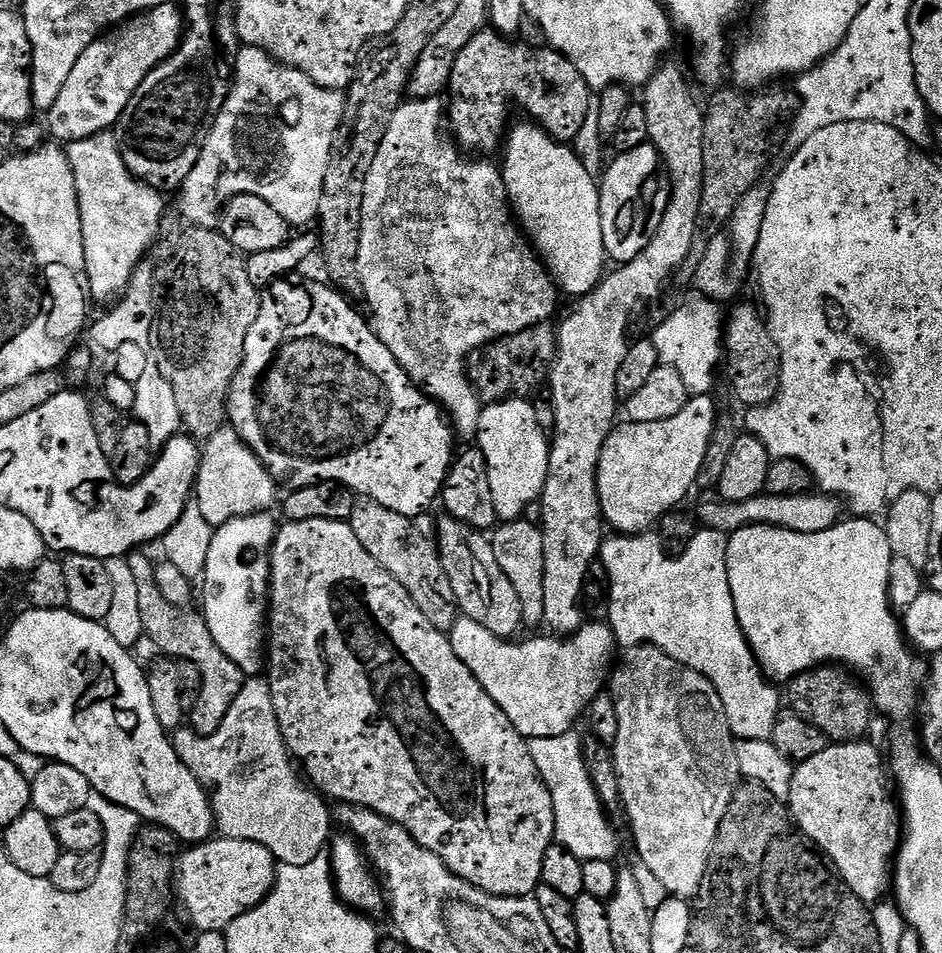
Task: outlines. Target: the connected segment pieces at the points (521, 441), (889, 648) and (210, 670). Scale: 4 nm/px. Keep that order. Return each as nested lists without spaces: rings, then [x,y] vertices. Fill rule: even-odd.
[[[524,398],[492,402],[480,413],[475,443],[486,458],[490,474],[490,491],[494,494],[494,510],[501,521],[518,520],[528,507],[535,505],[546,486],[549,437],[540,429],[540,420]]]
[[[848,518],[838,522],[832,528],[822,530],[818,534],[802,534],[791,532],[785,528],[771,528],[768,524],[750,524],[740,528],[728,536],[728,577],[730,590],[734,594],[734,606],[738,614],[740,628],[747,638],[752,652],[756,656],[764,675],[773,682],[787,682],[810,668],[821,666],[843,666],[862,678],[871,697],[872,703],[884,716],[892,720],[908,720],[912,711],[917,711],[918,701],[922,696],[922,668],[916,665],[917,653],[910,647],[897,613],[888,602],[888,568],[892,565],[893,554],[890,550],[888,536],[883,527],[872,518]]]
[[[143,551],[129,552],[126,559],[130,562],[130,571],[138,578],[138,603],[142,614],[144,635],[156,648],[165,652],[165,657],[179,658],[186,662],[194,662],[198,666],[198,674],[202,674],[202,690],[190,710],[190,726],[200,736],[209,736],[222,726],[226,714],[230,714],[230,706],[234,706],[234,698],[242,690],[246,679],[243,670],[230,662],[226,654],[222,654],[222,646],[214,642],[214,634],[210,634],[210,626],[199,611],[192,612],[191,607],[180,608],[177,604],[166,602],[158,590],[156,581],[156,564]]]

